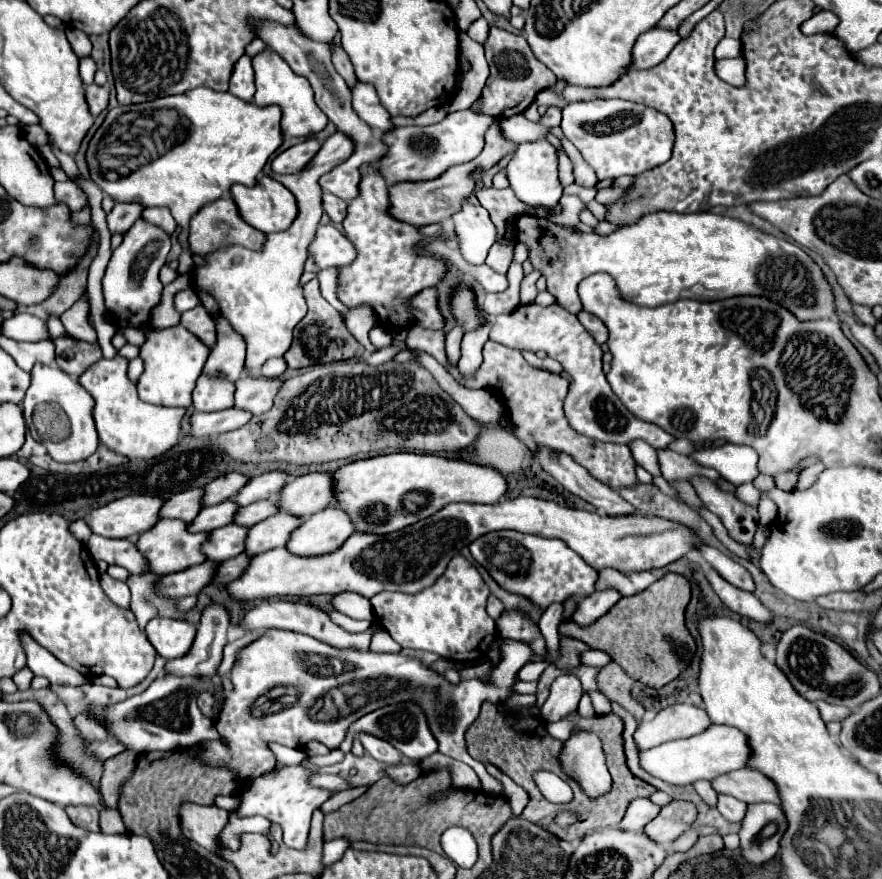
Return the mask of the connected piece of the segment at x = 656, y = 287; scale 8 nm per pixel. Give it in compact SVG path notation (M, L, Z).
M660 211L652 215L644 215L638 223L630 227L620 227L610 235L596 235L596 233L578 233L574 227L560 227L560 225L538 225L540 231L530 231L530 225L522 219L516 223L516 239L526 243L528 257L536 269L542 271L548 279L548 291L556 297L556 303L568 309L570 313L582 311L582 303L578 299L576 287L578 283L598 271L610 273L622 293L624 299L644 305L644 307L658 307L666 303L674 303L678 299L696 299L696 301L720 301L734 295L760 295L764 299L772 299L782 307L788 307L792 315L800 321L812 319L836 319L834 307L834 293L830 283L826 281L822 269L810 259L806 251L802 251L796 243L786 239L774 237L770 233L760 231L754 225L748 225L740 219L732 219L726 215L716 213L670 213Z

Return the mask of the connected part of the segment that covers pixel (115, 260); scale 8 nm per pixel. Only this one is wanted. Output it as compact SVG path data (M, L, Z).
M138 219L124 233L124 241L118 249L114 249L112 259L102 277L106 309L116 322L124 322L128 327L148 327L150 311L160 303L162 283L158 279L158 271L166 263L168 251L170 235L154 223L144 223L144 219Z

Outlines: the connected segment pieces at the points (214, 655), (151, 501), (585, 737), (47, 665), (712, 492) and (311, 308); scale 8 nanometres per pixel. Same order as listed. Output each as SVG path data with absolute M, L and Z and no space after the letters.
M212 603L202 611L200 625L192 649L178 659L166 663L166 671L174 675L212 677L222 661L222 649L228 643L230 613L224 605Z
M128 495L94 509L86 521L96 535L126 539L152 529L160 519L162 505L164 499L158 495Z
M572 733L560 755L564 771L574 777L590 797L598 797L612 787L600 739L590 733Z
M24 635L22 641L28 655L28 667L32 669L34 675L46 677L52 685L84 685L88 681L72 667L60 663L54 655L50 655L44 647L40 647L30 635Z
M700 475L690 477L690 485L696 489L704 505L722 519L732 539L736 539L738 543L746 543L746 545L752 543L752 537L758 527L756 507L744 507L744 503L736 499L734 493L722 491L716 485L716 481L704 479Z
M312 279L304 285L304 299L306 299L306 305L308 305L308 313L296 325L292 347L284 355L288 367L300 369L300 367L308 367L308 365L314 365L314 363L332 363L332 361L342 361L342 359L362 359L366 349L346 331L342 315L330 303L326 303L326 299L320 295L318 279Z

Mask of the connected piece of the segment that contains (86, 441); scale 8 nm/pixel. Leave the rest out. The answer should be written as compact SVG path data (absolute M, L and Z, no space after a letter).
M36 365L30 375L32 375L32 385L26 391L26 397L22 403L24 411L34 411L34 405L38 401L54 401L64 409L64 413L68 415L70 425L72 425L72 433L66 439L56 441L56 443L42 441L46 445L50 457L60 463L74 463L74 461L88 459L98 447L98 435L96 435L96 427L92 423L92 395L88 395L88 391L84 391L84 387L80 387L80 383L76 379L72 379L70 375L60 371L60 367L56 367L56 365Z

